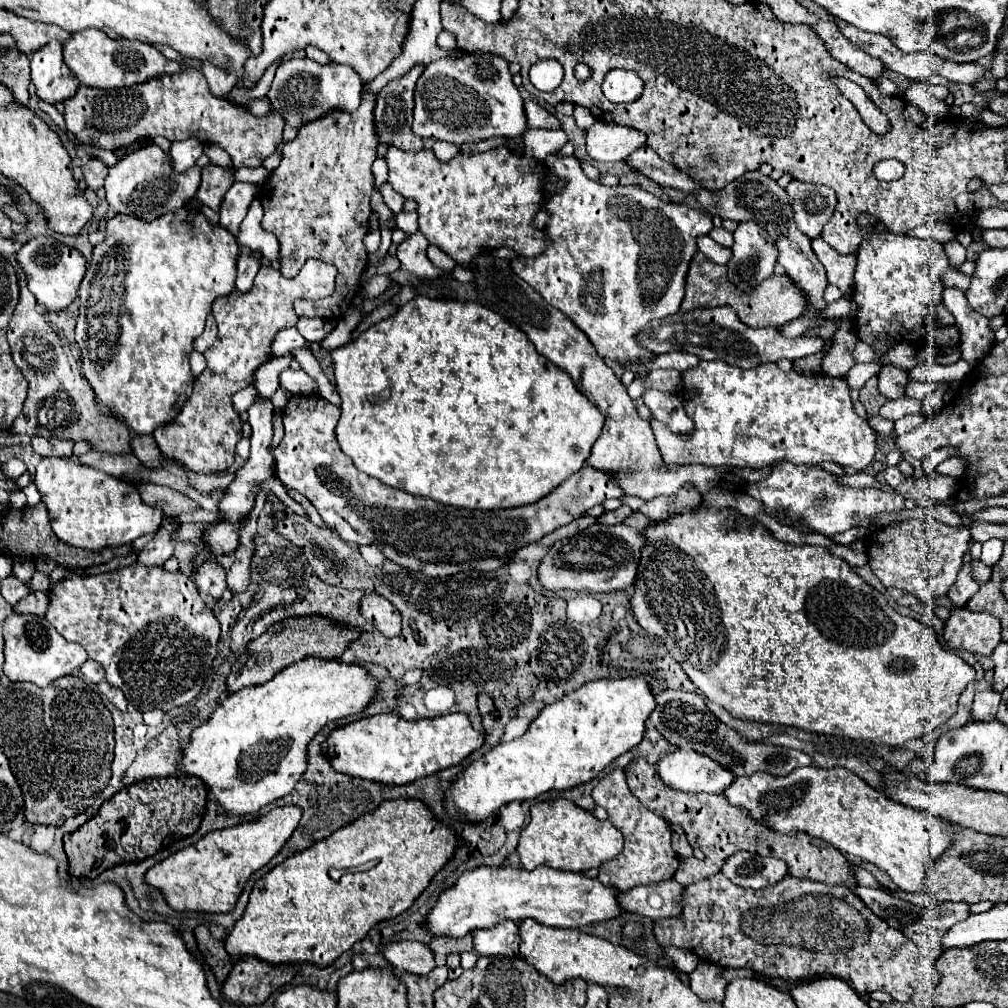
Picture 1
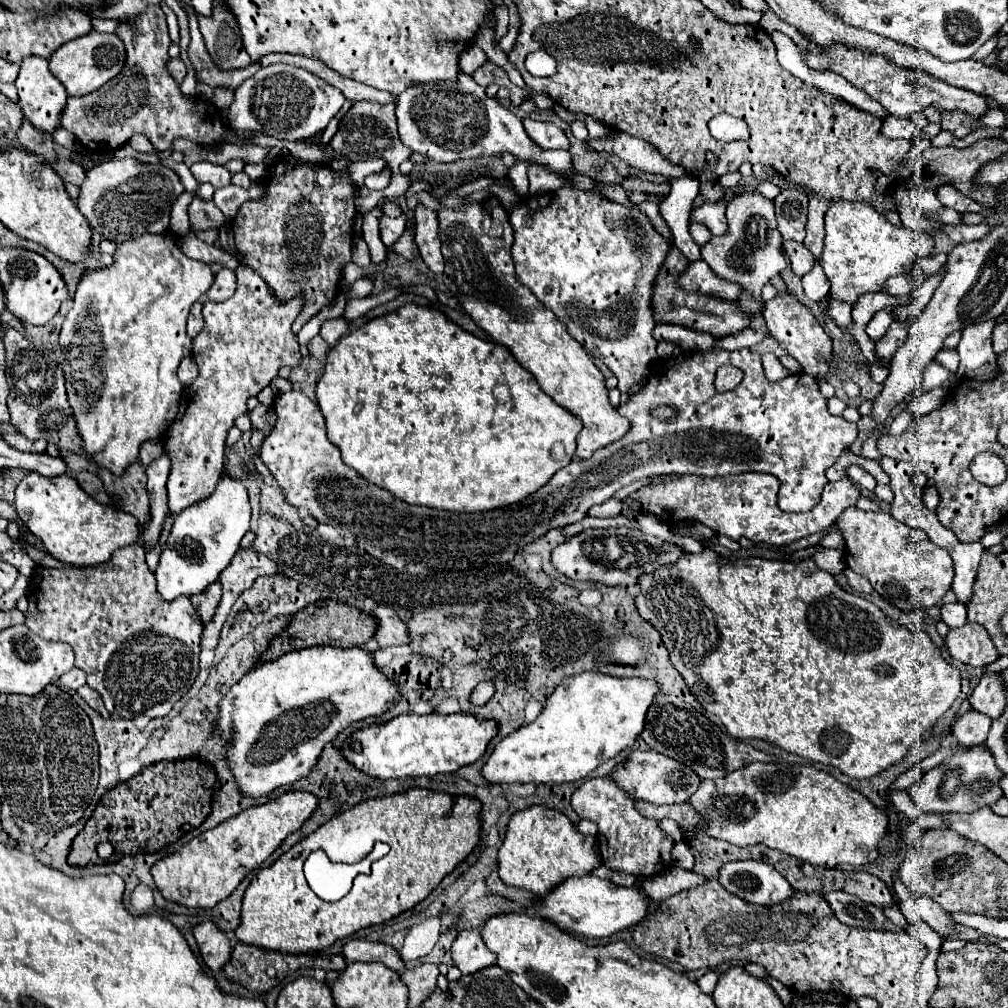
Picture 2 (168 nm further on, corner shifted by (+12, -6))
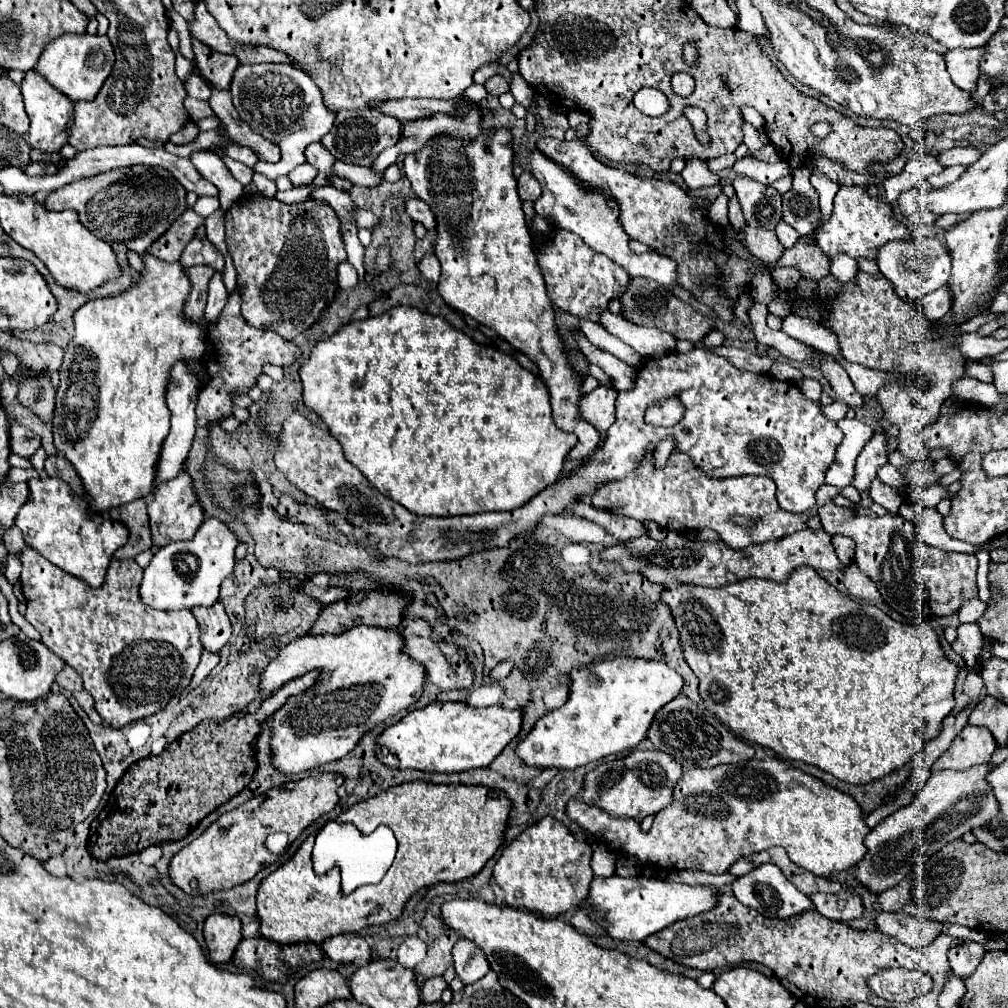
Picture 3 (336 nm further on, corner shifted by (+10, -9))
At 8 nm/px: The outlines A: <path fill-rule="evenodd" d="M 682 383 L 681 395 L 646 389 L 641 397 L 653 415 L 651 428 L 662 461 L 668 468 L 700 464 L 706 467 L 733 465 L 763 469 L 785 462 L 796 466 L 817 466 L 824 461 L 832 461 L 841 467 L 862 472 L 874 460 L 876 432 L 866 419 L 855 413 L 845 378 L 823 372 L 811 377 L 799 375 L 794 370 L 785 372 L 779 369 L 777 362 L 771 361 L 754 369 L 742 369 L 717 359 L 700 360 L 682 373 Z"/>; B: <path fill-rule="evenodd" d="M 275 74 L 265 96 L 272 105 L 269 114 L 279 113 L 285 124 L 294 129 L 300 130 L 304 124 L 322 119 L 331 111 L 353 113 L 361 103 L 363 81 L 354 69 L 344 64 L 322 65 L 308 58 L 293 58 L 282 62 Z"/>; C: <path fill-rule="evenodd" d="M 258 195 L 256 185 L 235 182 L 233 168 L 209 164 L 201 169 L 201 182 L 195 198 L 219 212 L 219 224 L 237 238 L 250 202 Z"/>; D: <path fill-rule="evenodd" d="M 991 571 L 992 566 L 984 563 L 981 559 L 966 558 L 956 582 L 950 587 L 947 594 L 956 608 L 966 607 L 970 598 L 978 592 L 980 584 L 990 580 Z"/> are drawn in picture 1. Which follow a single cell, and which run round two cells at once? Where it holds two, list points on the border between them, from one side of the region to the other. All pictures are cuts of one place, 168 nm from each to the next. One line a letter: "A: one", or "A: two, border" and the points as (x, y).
A: two, border (681, 394), (685, 415), (693, 423), (688, 433), (674, 432), (659, 419), (652, 416)
B: one
C: two, border (234, 181), (225, 191), (218, 209), (219, 211)
D: two, border (970, 559), (970, 575), (979, 584)

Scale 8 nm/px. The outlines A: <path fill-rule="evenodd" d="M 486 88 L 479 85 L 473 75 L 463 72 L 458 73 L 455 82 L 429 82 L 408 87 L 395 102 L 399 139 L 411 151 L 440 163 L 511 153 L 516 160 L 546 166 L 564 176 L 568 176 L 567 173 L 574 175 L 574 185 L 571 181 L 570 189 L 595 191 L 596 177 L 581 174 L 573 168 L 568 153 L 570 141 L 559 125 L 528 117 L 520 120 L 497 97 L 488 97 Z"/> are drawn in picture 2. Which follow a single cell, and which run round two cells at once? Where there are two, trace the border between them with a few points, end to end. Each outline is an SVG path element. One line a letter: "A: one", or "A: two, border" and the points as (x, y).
A: two, border (521, 120), (520, 122), (525, 132), (538, 145), (543, 148), (567, 150)

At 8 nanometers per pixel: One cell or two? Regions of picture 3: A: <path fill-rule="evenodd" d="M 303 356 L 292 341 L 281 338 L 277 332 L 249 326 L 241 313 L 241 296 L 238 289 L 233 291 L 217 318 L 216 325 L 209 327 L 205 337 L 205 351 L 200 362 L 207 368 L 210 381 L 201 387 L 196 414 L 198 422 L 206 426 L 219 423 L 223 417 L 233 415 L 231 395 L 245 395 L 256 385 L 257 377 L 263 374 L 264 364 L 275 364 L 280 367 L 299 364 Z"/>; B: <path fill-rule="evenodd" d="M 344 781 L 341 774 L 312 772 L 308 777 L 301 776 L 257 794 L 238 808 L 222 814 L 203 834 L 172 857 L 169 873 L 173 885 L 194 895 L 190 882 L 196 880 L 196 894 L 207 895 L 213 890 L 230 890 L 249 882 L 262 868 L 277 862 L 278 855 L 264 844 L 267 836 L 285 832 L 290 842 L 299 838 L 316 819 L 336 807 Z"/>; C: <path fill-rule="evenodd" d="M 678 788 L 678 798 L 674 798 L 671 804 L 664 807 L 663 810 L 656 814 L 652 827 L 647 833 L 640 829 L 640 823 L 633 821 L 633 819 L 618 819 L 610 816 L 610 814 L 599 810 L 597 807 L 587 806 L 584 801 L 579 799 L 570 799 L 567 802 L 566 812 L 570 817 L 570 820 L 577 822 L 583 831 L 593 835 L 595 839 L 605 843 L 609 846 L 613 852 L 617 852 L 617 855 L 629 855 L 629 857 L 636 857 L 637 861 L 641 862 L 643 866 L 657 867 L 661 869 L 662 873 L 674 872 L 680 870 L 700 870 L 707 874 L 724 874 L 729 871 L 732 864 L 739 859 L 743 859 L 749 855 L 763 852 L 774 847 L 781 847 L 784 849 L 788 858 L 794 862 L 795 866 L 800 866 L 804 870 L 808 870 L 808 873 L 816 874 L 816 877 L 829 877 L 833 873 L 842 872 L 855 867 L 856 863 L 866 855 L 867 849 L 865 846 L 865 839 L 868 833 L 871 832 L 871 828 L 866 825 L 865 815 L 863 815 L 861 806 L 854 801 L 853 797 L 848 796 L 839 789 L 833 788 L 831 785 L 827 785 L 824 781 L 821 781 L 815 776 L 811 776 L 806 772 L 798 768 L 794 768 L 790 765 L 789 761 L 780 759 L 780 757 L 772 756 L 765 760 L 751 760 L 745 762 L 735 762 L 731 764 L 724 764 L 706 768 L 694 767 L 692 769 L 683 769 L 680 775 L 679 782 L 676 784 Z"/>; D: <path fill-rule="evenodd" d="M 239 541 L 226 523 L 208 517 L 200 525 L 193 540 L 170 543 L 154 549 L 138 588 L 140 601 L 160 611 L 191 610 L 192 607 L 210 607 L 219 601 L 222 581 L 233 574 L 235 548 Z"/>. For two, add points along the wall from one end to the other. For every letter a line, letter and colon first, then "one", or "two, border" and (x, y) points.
A: one
B: one
C: one
D: one

